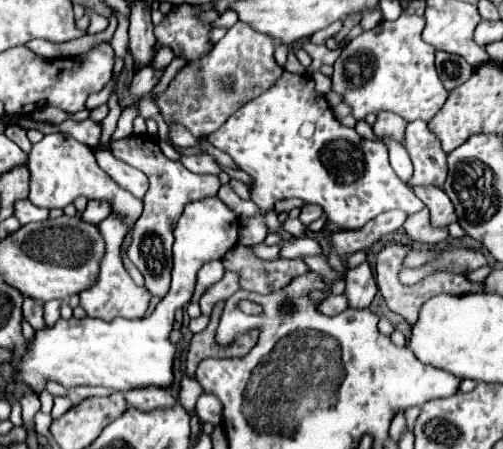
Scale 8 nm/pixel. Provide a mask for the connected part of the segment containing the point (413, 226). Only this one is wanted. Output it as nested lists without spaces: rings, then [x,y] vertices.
[[[428,208],[408,216],[408,220],[404,222],[404,230],[412,240],[422,242],[422,244],[438,244],[448,238],[448,228],[434,228],[430,224]]]

